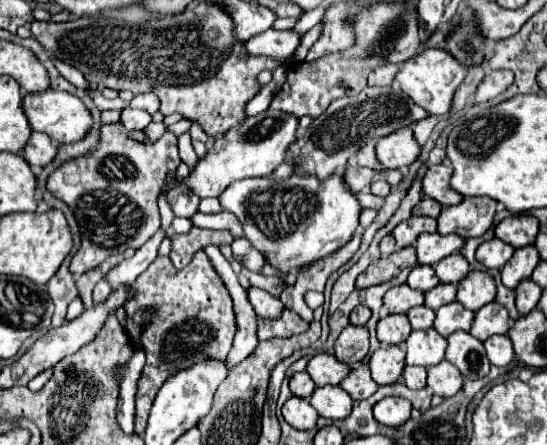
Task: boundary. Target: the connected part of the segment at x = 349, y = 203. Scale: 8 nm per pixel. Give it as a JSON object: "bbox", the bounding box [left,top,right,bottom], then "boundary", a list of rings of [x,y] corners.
{"bbox":[219,170,361,274],"boundary":[[[343,170],[335,172],[335,176],[329,176],[329,180],[315,180],[315,176],[297,176],[297,174],[285,180],[275,180],[269,176],[239,180],[237,184],[231,184],[229,188],[225,188],[225,192],[221,192],[219,202],[227,212],[239,218],[245,236],[253,242],[257,250],[265,252],[271,266],[281,270],[283,274],[297,272],[297,268],[303,268],[347,244],[359,226],[361,214],[361,204],[357,196],[347,188]]]}

